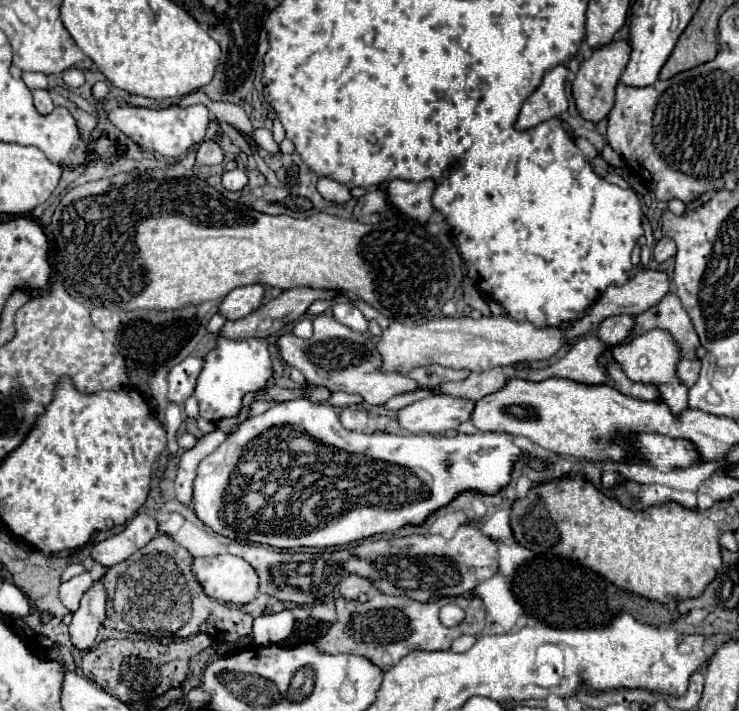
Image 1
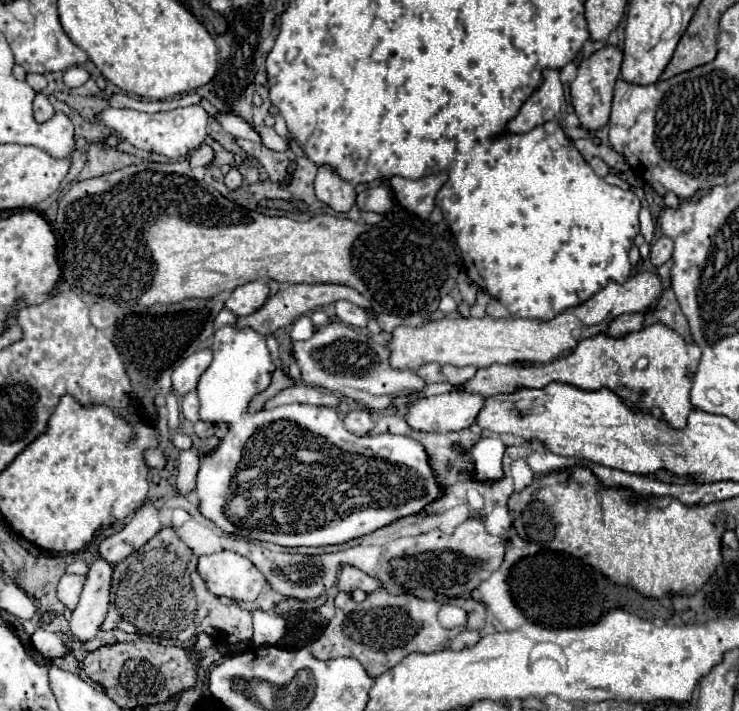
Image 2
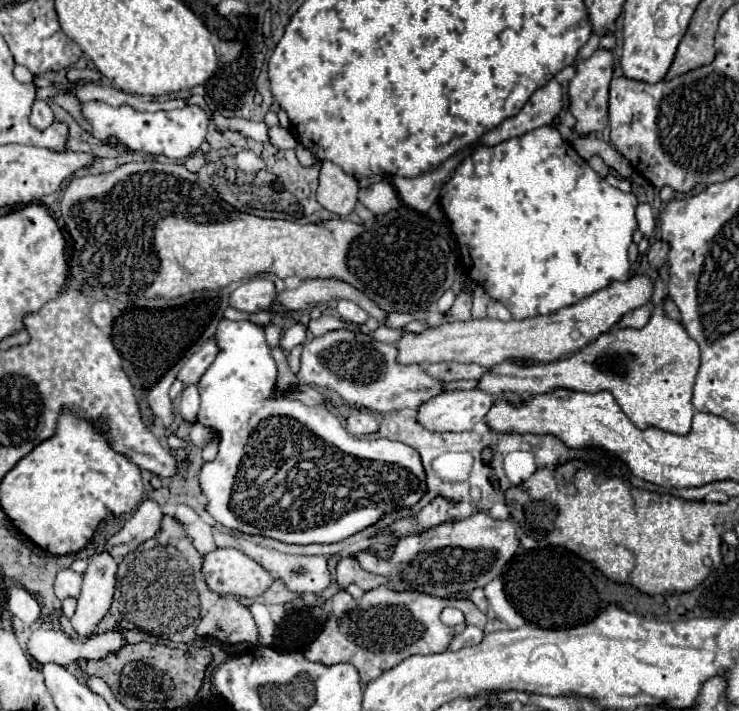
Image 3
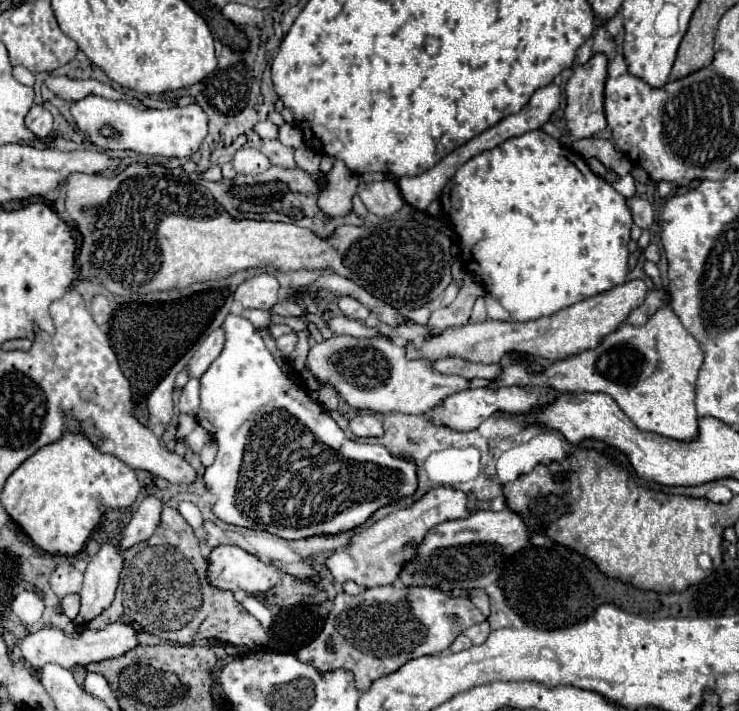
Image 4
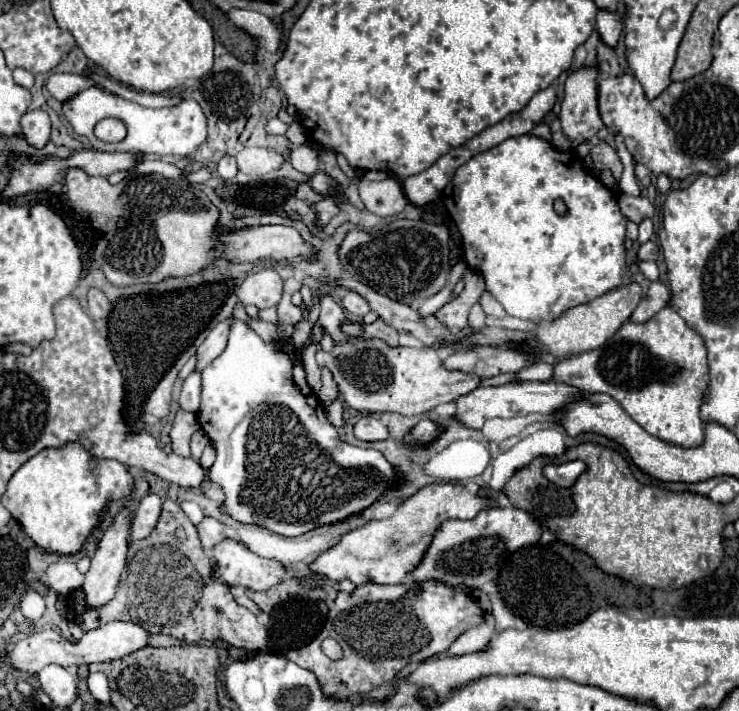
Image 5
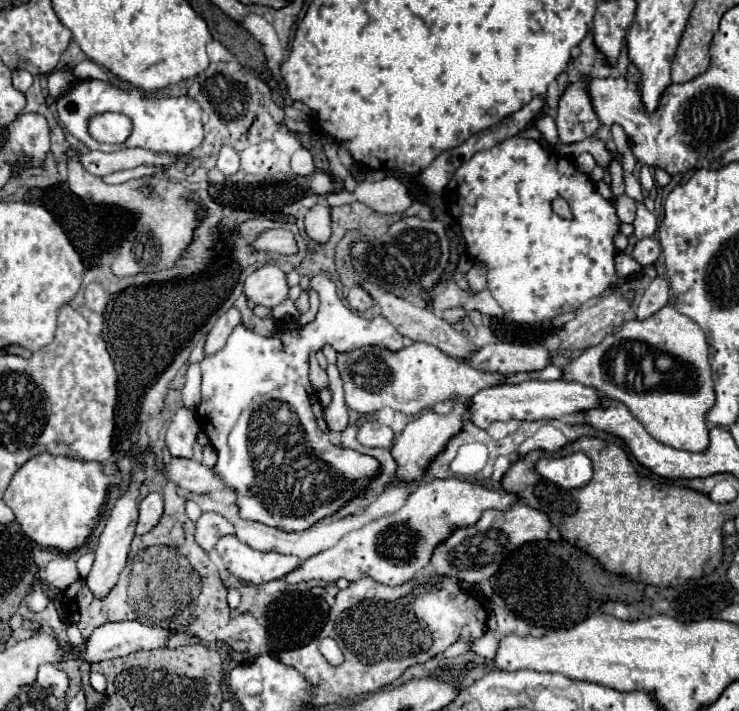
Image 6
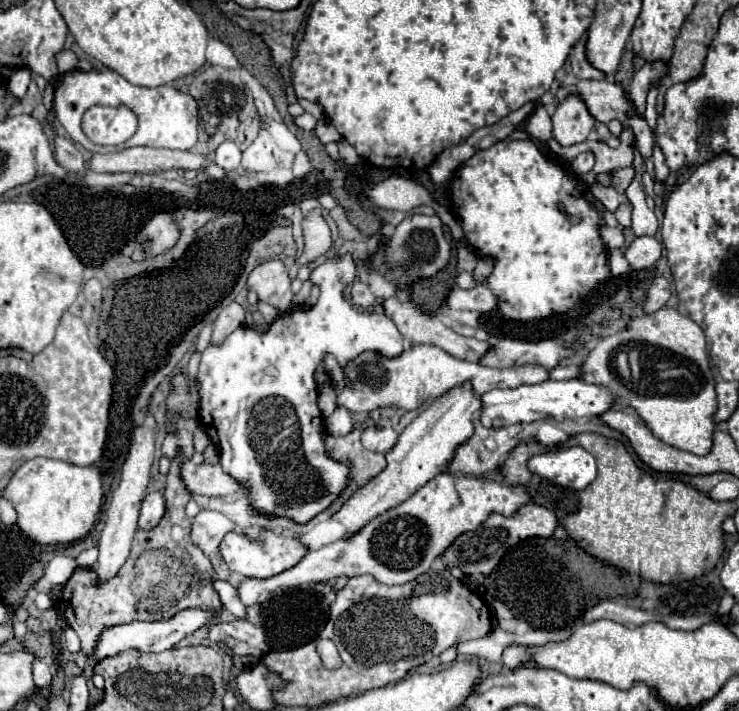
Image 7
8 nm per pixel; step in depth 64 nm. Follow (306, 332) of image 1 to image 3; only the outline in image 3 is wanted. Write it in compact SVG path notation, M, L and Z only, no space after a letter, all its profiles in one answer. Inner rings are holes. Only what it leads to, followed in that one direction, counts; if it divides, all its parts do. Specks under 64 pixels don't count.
M308 312L300 314L298 322L296 322L296 324L292 324L292 326L286 330L284 338L280 340L280 346L282 346L282 348L286 348L286 350L292 350L294 346L304 344L304 342L306 342L306 328L308 328L308 322L310 322Z

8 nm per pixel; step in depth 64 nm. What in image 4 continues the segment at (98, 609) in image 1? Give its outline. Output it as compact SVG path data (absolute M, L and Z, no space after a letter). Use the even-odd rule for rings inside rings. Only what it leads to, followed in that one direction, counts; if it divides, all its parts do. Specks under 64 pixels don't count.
M116 540L104 544L98 554L94 554L84 572L84 586L80 592L80 612L74 618L78 628L86 628L96 616L100 616L114 600L118 574L122 570L122 552L116 548Z

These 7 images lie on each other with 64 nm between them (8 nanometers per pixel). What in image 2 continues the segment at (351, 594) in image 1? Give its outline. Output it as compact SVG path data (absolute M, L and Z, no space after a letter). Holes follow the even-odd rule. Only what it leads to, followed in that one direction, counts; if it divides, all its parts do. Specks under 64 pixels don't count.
M342 568L342 570L340 570L340 578L338 578L338 588L340 588L342 592L346 592L346 594L350 594L350 592L356 590L356 588L364 590L366 594L370 594L370 592L374 592L376 588L380 588L380 582L374 580L374 578L370 578L370 576L364 574L364 572L360 572L358 568Z

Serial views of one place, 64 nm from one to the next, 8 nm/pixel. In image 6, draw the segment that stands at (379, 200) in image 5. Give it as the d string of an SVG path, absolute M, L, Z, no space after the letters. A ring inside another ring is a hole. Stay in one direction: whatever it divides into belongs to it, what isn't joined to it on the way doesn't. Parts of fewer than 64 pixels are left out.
M388 176L380 182L364 180L358 184L354 194L348 194L346 190L328 194L330 206L342 206L354 200L370 206L374 212L380 212L380 214L398 214L398 212L404 212L414 202L414 196L410 188L394 176Z

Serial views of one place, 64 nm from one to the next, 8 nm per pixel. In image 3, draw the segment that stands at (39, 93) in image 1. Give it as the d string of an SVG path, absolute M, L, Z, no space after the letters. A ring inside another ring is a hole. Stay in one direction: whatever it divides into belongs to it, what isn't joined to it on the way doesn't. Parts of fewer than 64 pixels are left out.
M36 100L34 106L32 106L30 124L32 124L34 128L44 130L44 128L48 128L48 124L52 124L52 122L54 122L54 114L52 114L48 102L46 102L46 100Z

